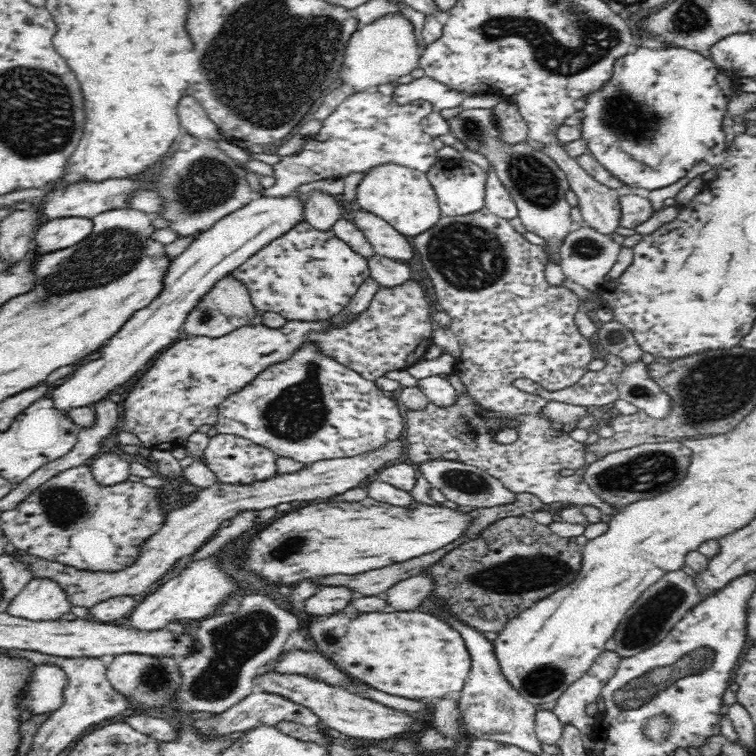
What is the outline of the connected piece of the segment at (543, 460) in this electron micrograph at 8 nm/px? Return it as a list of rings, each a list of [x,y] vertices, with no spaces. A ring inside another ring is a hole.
[[[486,207],[482,208],[482,210],[478,210],[478,212],[466,214],[464,216],[441,216],[440,220],[438,220],[432,228],[429,228],[422,234],[412,237],[412,246],[414,246],[414,252],[418,254],[417,258],[423,263],[430,280],[432,280],[434,292],[436,292],[436,298],[438,298],[440,308],[442,308],[442,310],[444,310],[452,319],[450,328],[452,329],[452,332],[454,332],[461,349],[461,356],[456,358],[457,361],[454,366],[454,374],[458,375],[458,378],[460,378],[462,384],[466,387],[466,392],[457,393],[456,402],[450,406],[439,407],[438,405],[430,404],[429,402],[425,409],[407,410],[405,424],[406,432],[403,435],[405,444],[408,444],[408,446],[405,446],[406,458],[411,460],[413,465],[417,465],[429,460],[440,459],[444,452],[456,452],[456,454],[458,454],[458,461],[476,466],[476,468],[480,468],[480,470],[491,474],[494,478],[498,478],[498,480],[502,482],[502,485],[506,486],[506,488],[510,489],[512,492],[535,494],[543,504],[562,505],[563,503],[566,503],[565,506],[578,505],[580,507],[592,505],[598,507],[602,514],[611,516],[611,518],[616,513],[620,512],[622,508],[612,508],[609,504],[606,504],[606,502],[589,488],[587,482],[583,481],[583,477],[579,477],[578,474],[575,473],[569,475],[562,474],[562,470],[564,469],[575,470],[584,466],[585,450],[583,444],[574,440],[569,434],[565,434],[563,431],[552,429],[552,422],[550,422],[550,419],[548,419],[548,417],[542,417],[542,408],[546,406],[546,399],[539,395],[519,390],[514,385],[514,381],[517,378],[530,378],[530,380],[538,382],[542,388],[546,388],[546,390],[549,390],[550,392],[572,386],[583,377],[583,374],[586,374],[586,372],[589,371],[588,364],[590,364],[590,361],[593,359],[592,356],[594,356],[592,344],[588,341],[588,338],[579,333],[578,327],[576,327],[575,324],[575,316],[579,311],[578,304],[580,304],[580,300],[573,291],[563,285],[552,286],[544,276],[545,266],[553,255],[548,255],[545,248],[541,245],[532,244],[524,239],[522,233],[518,233],[512,225],[510,225],[508,220],[492,214]],[[504,418],[505,420],[513,420],[514,427],[518,431],[519,439],[515,443],[500,444],[494,441],[494,434],[503,429],[500,427],[500,422],[502,422]]]

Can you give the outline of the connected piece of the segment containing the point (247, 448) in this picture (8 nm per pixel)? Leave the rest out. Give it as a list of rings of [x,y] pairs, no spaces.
[[[218,433],[209,437],[209,443],[203,451],[205,464],[216,473],[221,483],[229,485],[249,485],[266,480],[278,473],[276,459],[279,457],[270,449],[255,445],[251,440],[233,434]]]

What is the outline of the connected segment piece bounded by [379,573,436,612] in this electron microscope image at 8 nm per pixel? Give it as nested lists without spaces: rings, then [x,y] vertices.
[[[425,573],[401,580],[392,588],[380,594],[386,598],[388,606],[396,608],[398,612],[419,609],[420,604],[426,601],[435,590],[434,581]]]

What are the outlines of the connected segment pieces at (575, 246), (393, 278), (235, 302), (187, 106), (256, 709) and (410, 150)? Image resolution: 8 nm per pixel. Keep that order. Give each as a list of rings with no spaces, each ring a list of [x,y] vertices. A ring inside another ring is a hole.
[[[575,226],[557,250],[557,257],[564,271],[565,278],[580,284],[590,291],[595,291],[604,284],[604,276],[610,272],[616,262],[622,245],[619,241],[612,239],[612,234],[602,234],[596,229],[587,226]]]
[[[374,253],[368,259],[368,264],[370,277],[378,281],[378,288],[398,286],[410,279],[410,268],[404,261]]]
[[[228,273],[221,281],[201,298],[197,306],[189,313],[181,330],[192,336],[209,336],[210,338],[220,338],[237,328],[251,325],[251,321],[256,317],[256,307],[252,304],[250,293],[242,281],[238,281],[232,273]]]
[[[184,96],[178,104],[180,125],[186,134],[205,140],[222,139],[216,124],[207,116],[199,101],[192,96]]]
[[[266,691],[261,693],[250,693],[246,698],[231,706],[228,710],[214,715],[213,717],[197,719],[190,723],[198,734],[204,738],[216,738],[216,736],[226,736],[232,732],[244,732],[262,725],[276,725],[282,720],[297,722],[309,728],[320,726],[320,720],[309,708],[300,706],[285,696],[270,694]]]
[[[375,90],[359,93],[350,92],[339,104],[334,112],[330,112],[323,120],[318,134],[308,136],[302,150],[290,156],[283,156],[279,162],[273,164],[273,178],[276,180],[271,188],[264,188],[255,198],[267,196],[268,198],[284,198],[296,194],[297,187],[315,181],[328,179],[344,179],[351,173],[366,173],[378,165],[402,165],[408,169],[419,170],[426,173],[437,162],[436,148],[431,137],[423,128],[422,120],[432,113],[431,105],[422,100],[400,105],[394,102],[392,96],[384,95]]]

